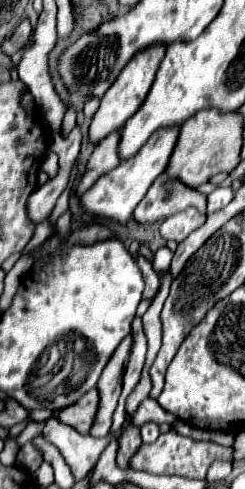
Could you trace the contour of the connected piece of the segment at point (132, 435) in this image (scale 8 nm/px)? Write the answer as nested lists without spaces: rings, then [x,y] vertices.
[[[126,414],[126,420],[122,424],[122,434],[118,438],[118,454],[116,454],[116,464],[120,468],[128,468],[128,460],[132,458],[132,454],[142,444],[140,430],[134,424],[130,424],[130,422],[132,422],[132,416]]]

